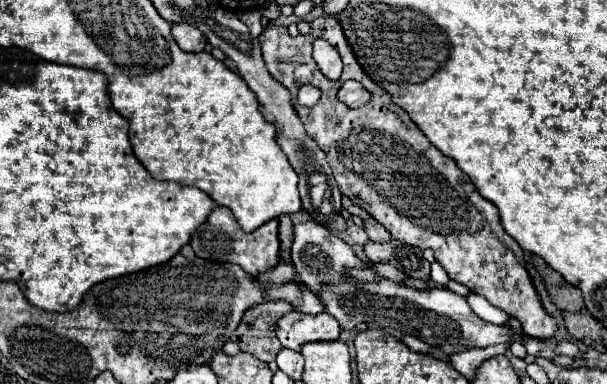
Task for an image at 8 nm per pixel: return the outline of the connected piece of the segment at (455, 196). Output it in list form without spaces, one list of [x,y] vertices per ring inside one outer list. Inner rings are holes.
[[[332,16],[316,18],[312,22],[312,34],[298,34],[296,38],[290,36],[288,28],[272,24],[272,26],[264,28],[264,32],[260,34],[260,48],[262,48],[262,56],[264,56],[266,68],[272,74],[272,78],[278,80],[280,84],[284,84],[292,92],[292,96],[294,96],[292,104],[296,104],[296,90],[306,82],[310,82],[322,90],[322,98],[314,108],[304,108],[298,104],[296,112],[306,128],[306,134],[312,140],[316,140],[316,144],[324,150],[326,160],[334,172],[334,180],[338,182],[338,188],[344,196],[348,196],[356,206],[364,208],[372,218],[376,218],[396,240],[410,244],[410,246],[418,246],[422,250],[432,248],[434,258],[446,268],[446,272],[452,280],[466,284],[466,288],[470,292],[484,296],[492,306],[504,310],[512,318],[518,318],[528,336],[534,336],[534,338],[554,338],[556,336],[558,322],[544,310],[540,294],[536,292],[532,278],[526,270],[524,252],[522,252],[520,244],[514,242],[504,232],[496,206],[490,204],[486,198],[482,198],[480,192],[476,190],[476,186],[470,182],[470,178],[460,170],[460,166],[454,164],[452,158],[448,158],[448,156],[444,158],[444,154],[438,152],[430,144],[430,140],[422,134],[422,130],[410,120],[408,112],[404,112],[404,108],[394,104],[392,98],[388,96],[388,92],[384,92],[384,88],[380,88],[374,80],[370,80],[370,76],[366,76],[364,68],[360,68],[360,62],[356,60],[352,48],[348,46],[348,40],[344,40],[340,20],[336,20]],[[316,36],[328,40],[340,52],[340,58],[344,62],[344,72],[336,82],[328,80],[312,58],[312,42]],[[348,78],[362,82],[364,88],[368,88],[372,92],[372,102],[368,102],[366,106],[356,108],[356,110],[350,110],[346,104],[342,104],[336,94]]]

